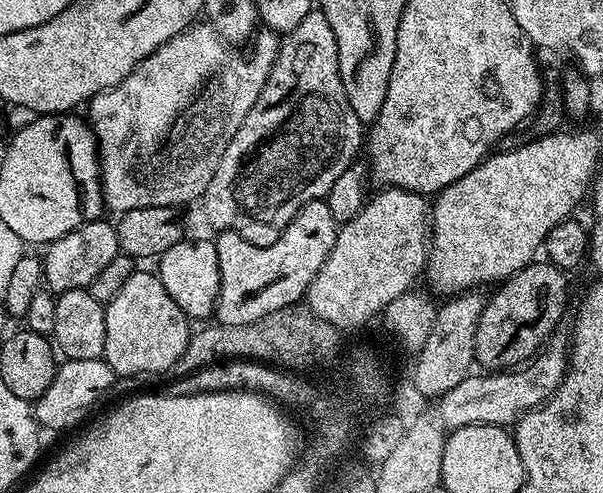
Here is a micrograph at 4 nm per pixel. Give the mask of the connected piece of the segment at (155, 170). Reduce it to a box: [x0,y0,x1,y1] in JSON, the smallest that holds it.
[86,24,281,216]

